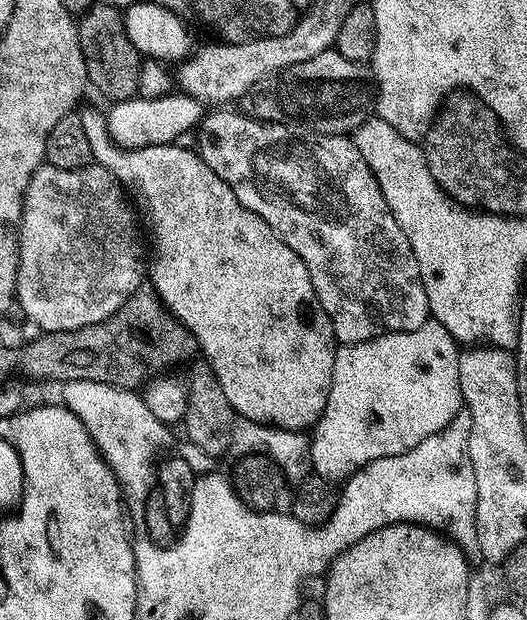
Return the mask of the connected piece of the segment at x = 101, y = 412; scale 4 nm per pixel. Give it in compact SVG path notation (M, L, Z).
M95 380L66 382L63 390L63 405L79 418L83 428L87 428L98 453L109 466L110 473L117 478L124 509L129 512L141 511L145 507L145 496L151 490L151 478L150 475L149 478L145 475L144 460L133 455L133 446L155 441L157 429L162 429L163 423L147 408L144 397L137 390L124 390L122 386L112 386Z

